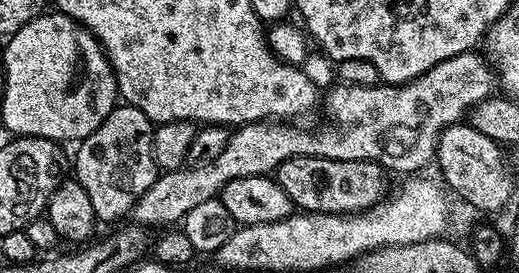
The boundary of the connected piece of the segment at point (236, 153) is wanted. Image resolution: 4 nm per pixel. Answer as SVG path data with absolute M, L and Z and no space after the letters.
M476 51L442 59L442 63L430 67L426 75L414 79L409 85L336 83L322 97L322 109L324 105L333 129L299 129L296 126L299 124L281 123L276 119L239 126L229 136L226 147L222 147L222 151L204 166L188 165L161 172L138 199L130 214L131 220L141 227L175 226L183 222L190 207L198 207L198 203L206 203L206 199L219 198L230 179L275 174L286 159L295 157L376 161L393 174L419 174L424 171L420 169L433 164L444 129L461 124L477 103L493 96L497 85L498 78L491 64Z

